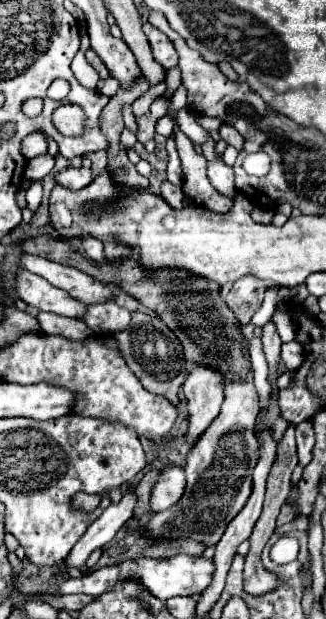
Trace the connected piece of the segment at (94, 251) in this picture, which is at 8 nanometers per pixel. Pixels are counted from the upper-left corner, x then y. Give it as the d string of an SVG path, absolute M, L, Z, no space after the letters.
M84 235L82 237L82 249L86 251L88 259L96 261L96 263L102 263L104 261L104 249L102 249L102 243L90 235Z

